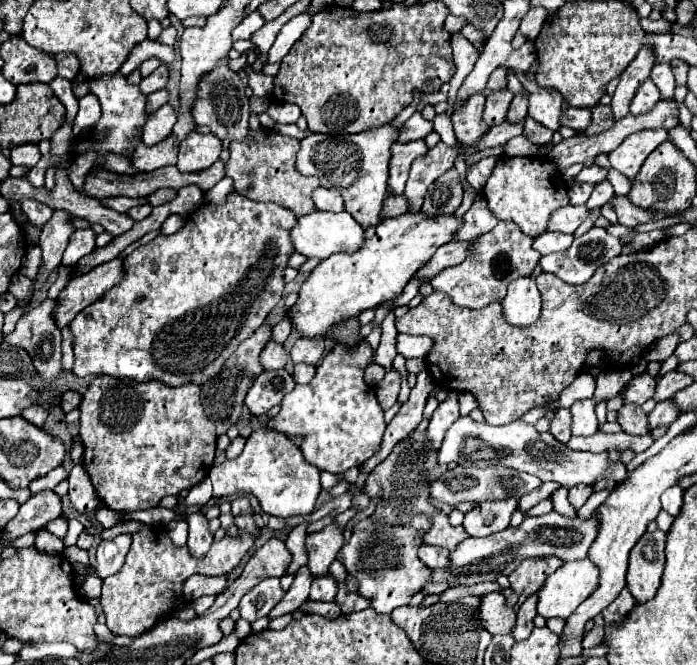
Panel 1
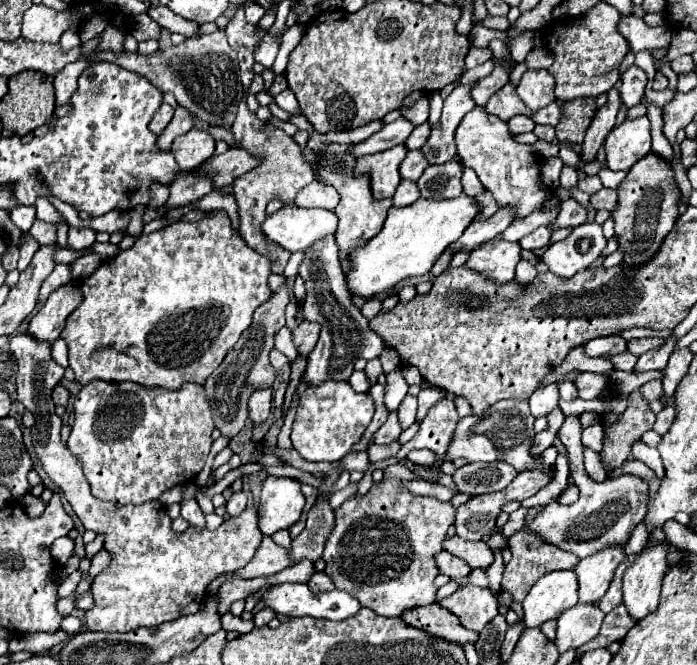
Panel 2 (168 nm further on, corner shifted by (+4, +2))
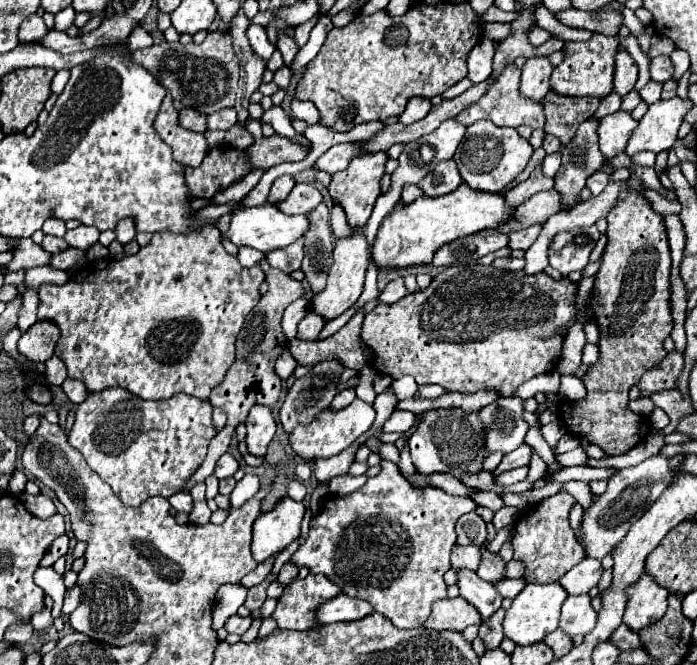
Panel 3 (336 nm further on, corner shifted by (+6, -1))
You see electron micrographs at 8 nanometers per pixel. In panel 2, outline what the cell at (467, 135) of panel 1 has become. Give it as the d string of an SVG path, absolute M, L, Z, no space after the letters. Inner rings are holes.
M474 107L456 129L456 147L464 167L472 167L480 177L482 185L492 193L498 207L512 207L514 217L528 217L552 197L552 189L542 181L540 159L532 153L530 145L520 145L512 141L508 125L500 117L488 113L484 107Z

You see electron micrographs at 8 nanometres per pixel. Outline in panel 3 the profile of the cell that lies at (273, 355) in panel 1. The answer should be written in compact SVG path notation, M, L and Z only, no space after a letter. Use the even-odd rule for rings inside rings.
M284 350L284 352L280 354L280 358L276 360L276 374L278 374L282 380L286 380L286 378L294 372L296 366L298 366L298 364L296 364L294 356L290 354L290 350Z

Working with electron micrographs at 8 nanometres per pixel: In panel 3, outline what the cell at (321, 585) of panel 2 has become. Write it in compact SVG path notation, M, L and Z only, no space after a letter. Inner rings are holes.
M308 574L306 578L296 578L284 588L284 594L278 598L278 606L272 618L282 630L318 628L320 622L314 616L314 608L338 596L340 592L342 590L322 574Z

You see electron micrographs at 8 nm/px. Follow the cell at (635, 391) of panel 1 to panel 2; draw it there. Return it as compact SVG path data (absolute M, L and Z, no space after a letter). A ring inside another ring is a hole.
M648 381L646 385L642 385L642 397L646 401L660 399L662 397L662 383L660 381Z

